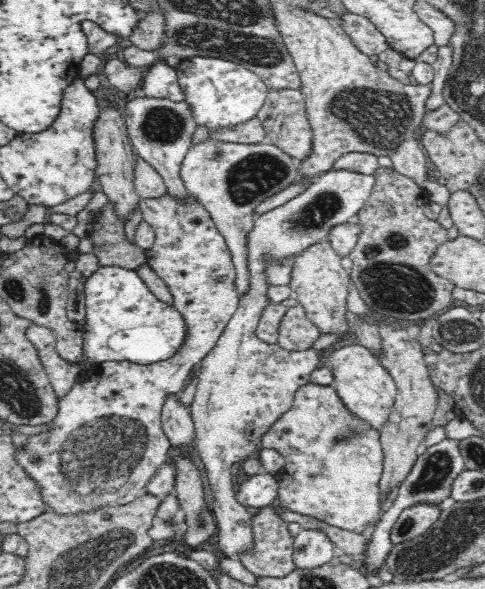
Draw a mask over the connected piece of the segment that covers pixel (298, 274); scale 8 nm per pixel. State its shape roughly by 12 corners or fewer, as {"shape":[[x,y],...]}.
{"shape":[[328,240],[301,251],[290,288],[319,334],[347,330],[349,272]]}

